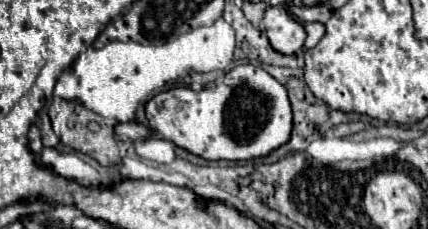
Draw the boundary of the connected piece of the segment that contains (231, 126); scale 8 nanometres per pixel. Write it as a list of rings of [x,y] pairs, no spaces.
[[[239,64],[225,76],[225,84],[217,84],[215,88],[203,88],[199,92],[181,86],[171,88],[165,92],[159,92],[145,104],[145,114],[149,122],[149,130],[175,144],[177,148],[183,148],[195,156],[201,156],[203,160],[215,162],[215,160],[253,160],[269,156],[273,150],[285,146],[291,140],[293,132],[293,110],[287,96],[287,88],[277,82],[269,72],[265,72],[261,66],[253,64]]]

